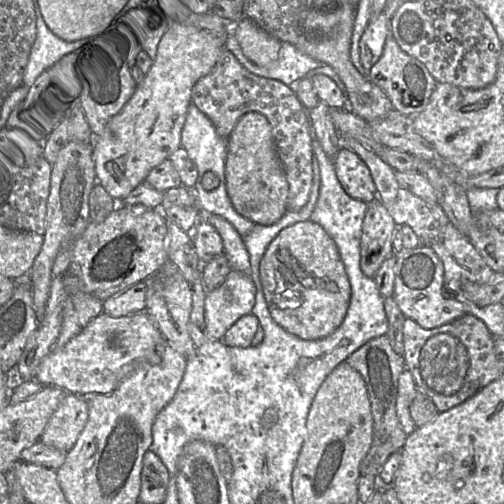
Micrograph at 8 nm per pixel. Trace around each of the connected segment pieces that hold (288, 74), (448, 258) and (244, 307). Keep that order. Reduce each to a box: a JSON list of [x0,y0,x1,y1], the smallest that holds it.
[[225,25,326,86],[339,136,494,288],[205,270,256,339]]

